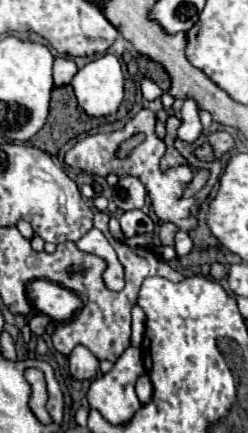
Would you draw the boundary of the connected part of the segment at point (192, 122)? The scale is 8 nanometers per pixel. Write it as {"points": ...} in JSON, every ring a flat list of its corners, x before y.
{"points":[[188,97,184,99,184,105,182,105,182,125,178,129,178,137,182,141,192,143,194,139,198,139,200,131,202,131,202,123,198,117,198,105,192,97]]}

